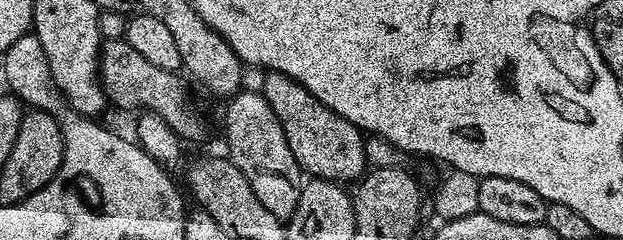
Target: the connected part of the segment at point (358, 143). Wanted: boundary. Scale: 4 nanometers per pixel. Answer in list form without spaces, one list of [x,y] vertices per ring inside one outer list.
[[[268,71],[263,77],[265,78],[263,86],[261,86],[261,93],[275,112],[275,116],[283,128],[289,149],[302,171],[310,177],[323,178],[339,184],[351,184],[358,181],[369,166],[366,160],[364,133],[349,120],[340,117],[333,109],[327,108],[325,104],[307,92],[302,85],[291,80],[285,74]]]

